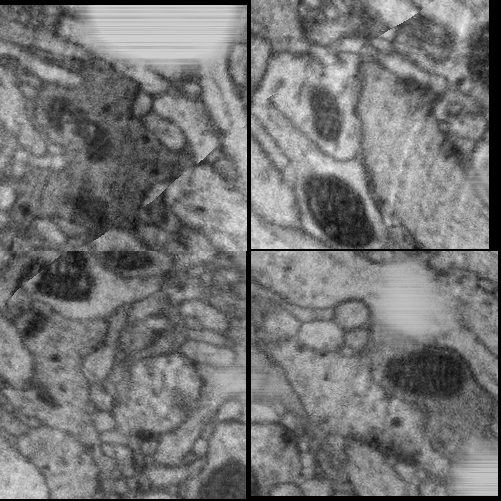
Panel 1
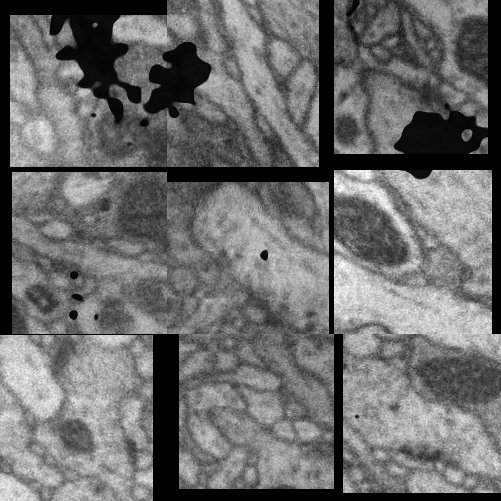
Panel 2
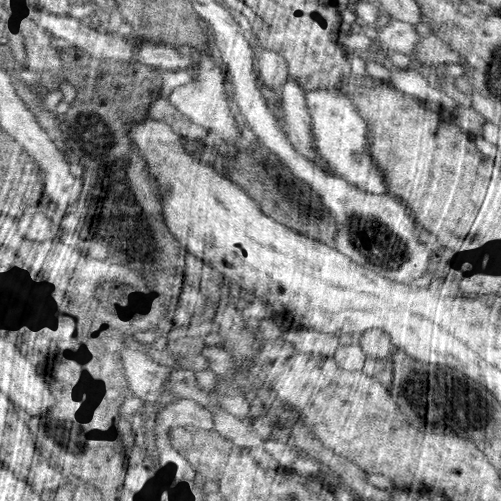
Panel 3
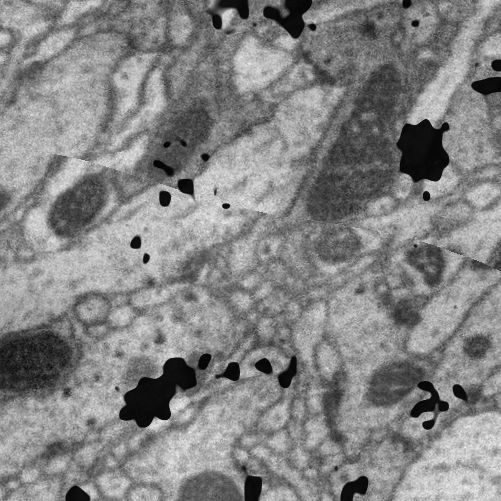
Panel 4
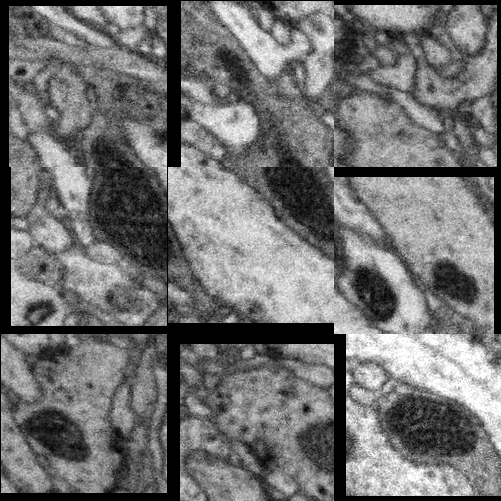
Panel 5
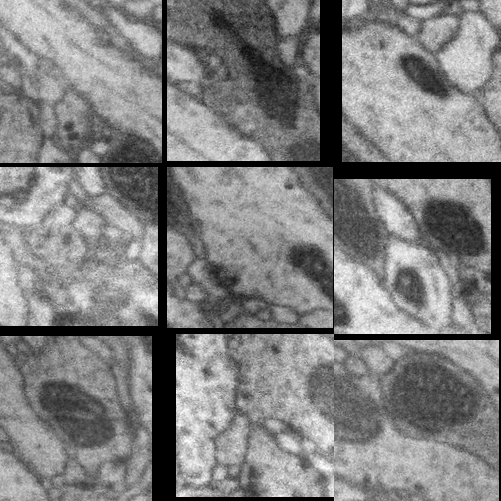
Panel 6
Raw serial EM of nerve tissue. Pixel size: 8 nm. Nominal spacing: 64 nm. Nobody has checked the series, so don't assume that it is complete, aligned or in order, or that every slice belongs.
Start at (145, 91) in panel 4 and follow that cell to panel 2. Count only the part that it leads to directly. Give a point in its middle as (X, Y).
(300, 89)

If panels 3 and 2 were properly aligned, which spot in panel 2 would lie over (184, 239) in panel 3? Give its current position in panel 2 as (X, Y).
(199, 246)

